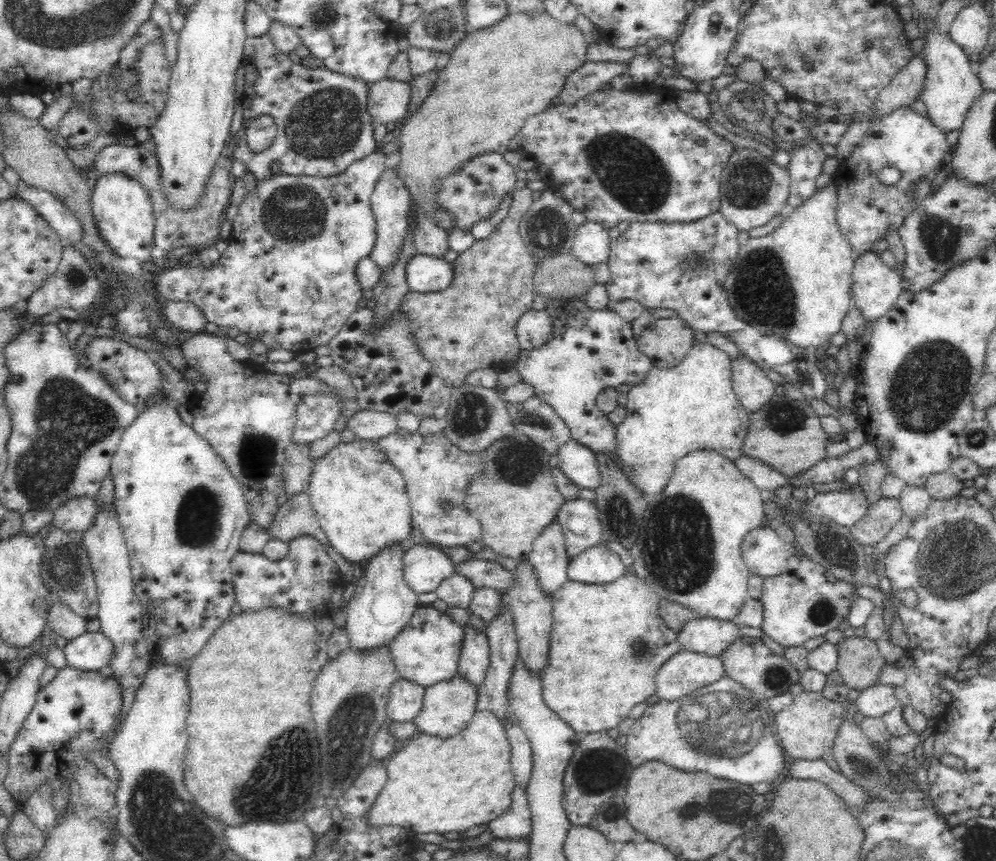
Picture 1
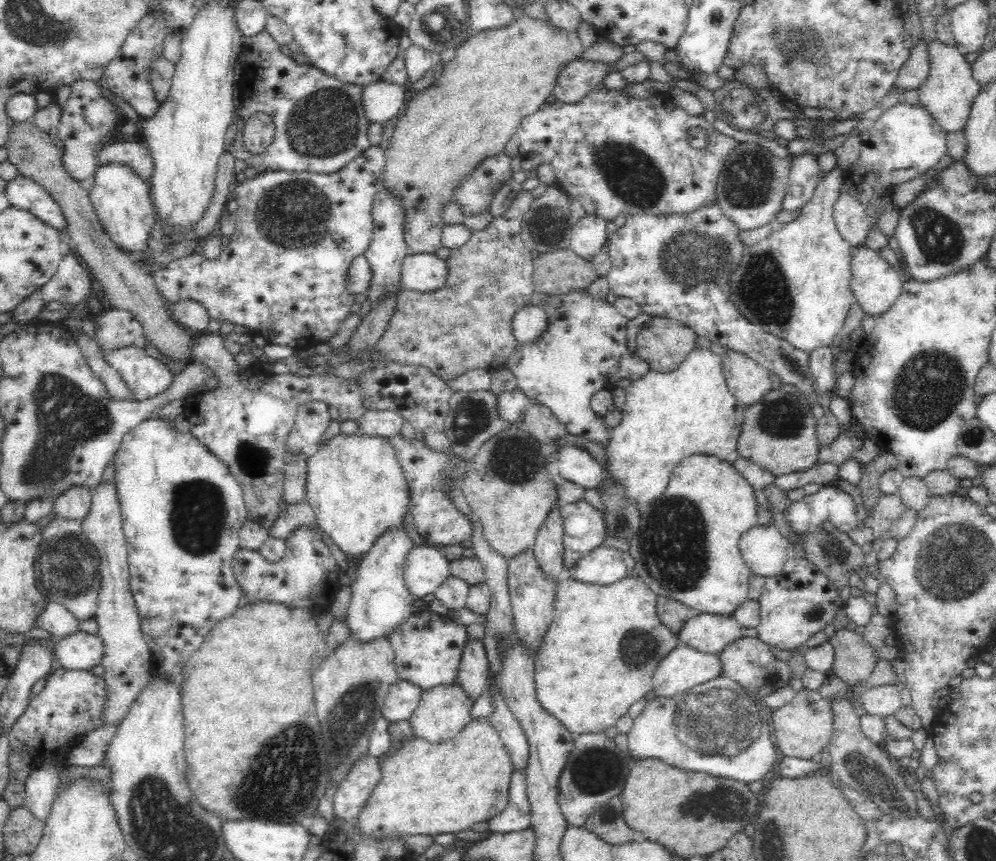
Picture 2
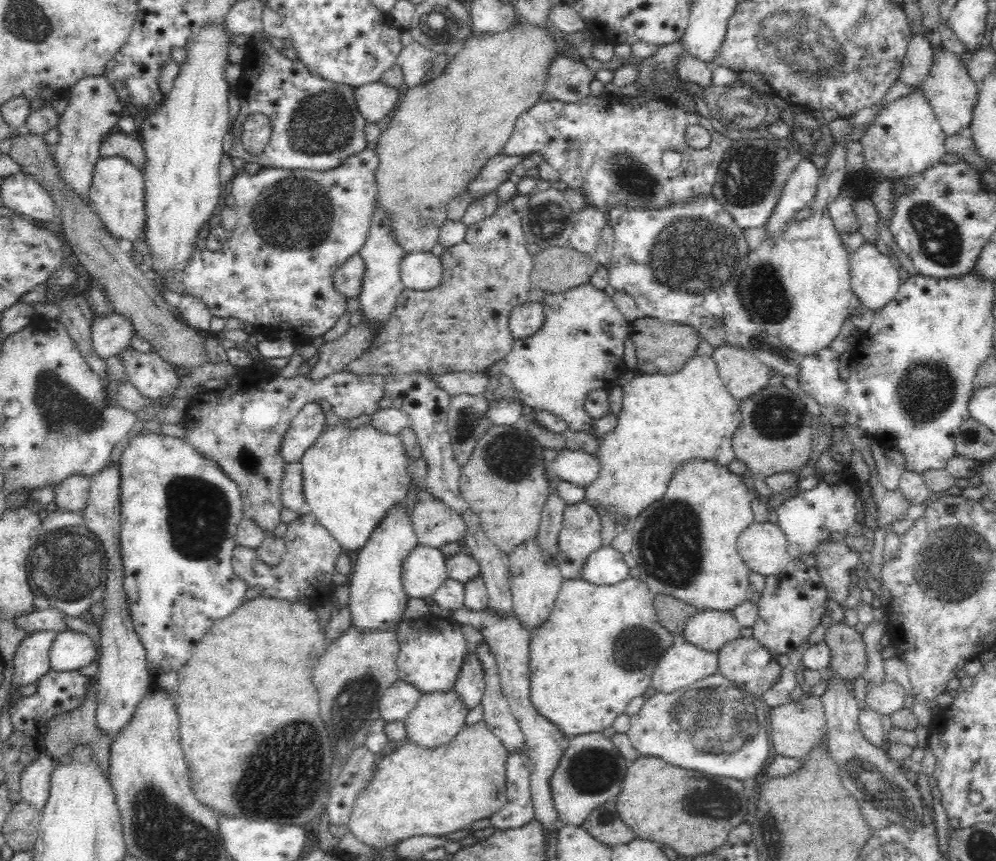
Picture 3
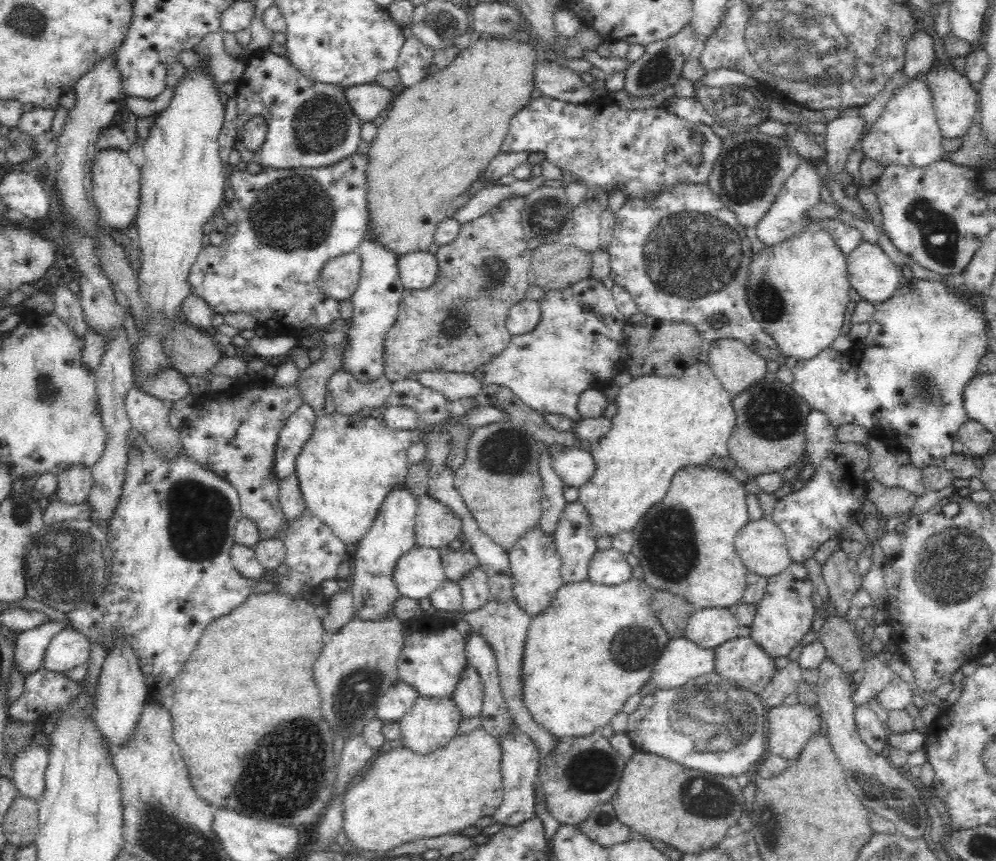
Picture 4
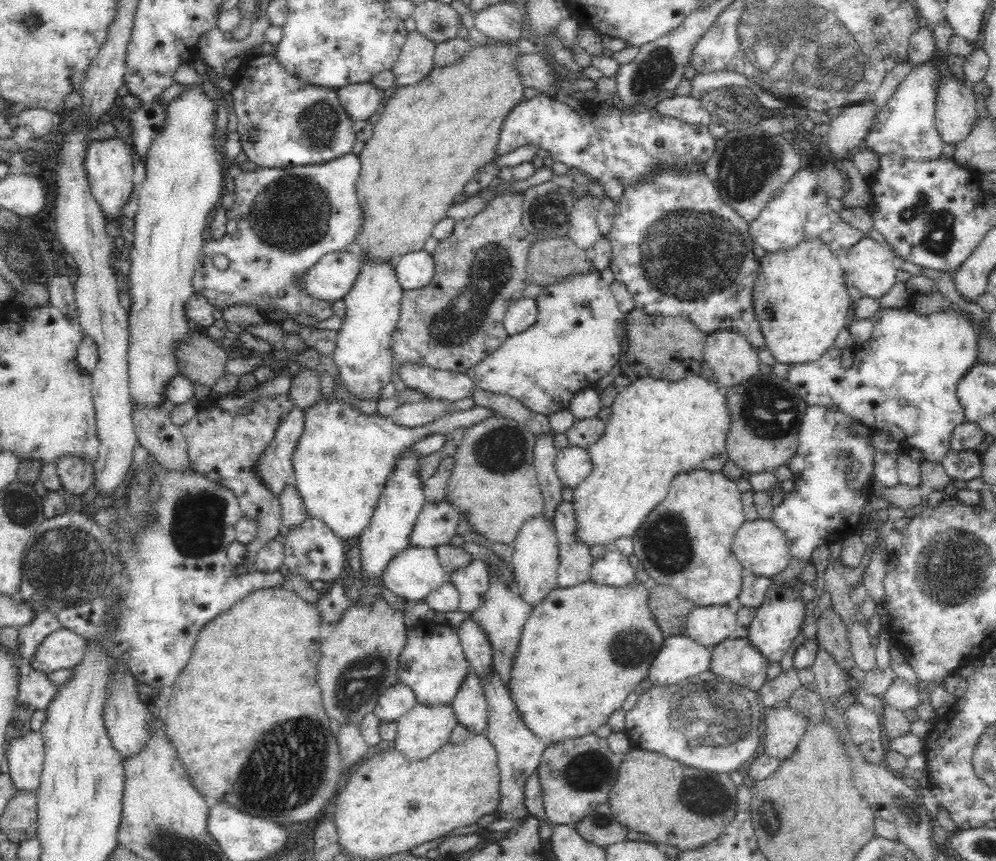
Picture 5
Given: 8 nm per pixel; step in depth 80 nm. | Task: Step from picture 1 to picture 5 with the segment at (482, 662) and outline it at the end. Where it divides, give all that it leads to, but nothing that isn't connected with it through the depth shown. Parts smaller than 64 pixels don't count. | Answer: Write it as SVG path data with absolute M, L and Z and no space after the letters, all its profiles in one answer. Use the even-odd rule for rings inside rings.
M473 671L467 675L452 702L456 724L470 731L470 735L485 734L488 722L486 699L478 675Z

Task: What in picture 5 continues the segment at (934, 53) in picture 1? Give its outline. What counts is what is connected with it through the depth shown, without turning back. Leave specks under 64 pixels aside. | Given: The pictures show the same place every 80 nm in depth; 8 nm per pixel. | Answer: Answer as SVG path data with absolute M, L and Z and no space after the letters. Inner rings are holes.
M955 76L952 78L942 77L937 84L935 125L948 151L970 134L976 121L976 101L974 100L976 98L972 93L971 86L962 83Z

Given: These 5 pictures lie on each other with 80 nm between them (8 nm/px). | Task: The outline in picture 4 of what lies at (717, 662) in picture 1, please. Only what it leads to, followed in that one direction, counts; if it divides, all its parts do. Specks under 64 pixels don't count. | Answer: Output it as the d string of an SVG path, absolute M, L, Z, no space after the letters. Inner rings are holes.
M674 637L654 664L650 681L656 689L672 689L714 671L715 649L702 648L689 638Z

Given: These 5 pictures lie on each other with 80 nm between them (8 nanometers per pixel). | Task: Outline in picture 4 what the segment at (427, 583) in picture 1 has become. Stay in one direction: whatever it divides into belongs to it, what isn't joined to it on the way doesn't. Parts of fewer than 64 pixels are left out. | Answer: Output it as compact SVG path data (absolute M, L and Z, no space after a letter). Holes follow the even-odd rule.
M432 547L411 548L396 560L392 572L398 594L417 601L428 598L446 579L440 551Z

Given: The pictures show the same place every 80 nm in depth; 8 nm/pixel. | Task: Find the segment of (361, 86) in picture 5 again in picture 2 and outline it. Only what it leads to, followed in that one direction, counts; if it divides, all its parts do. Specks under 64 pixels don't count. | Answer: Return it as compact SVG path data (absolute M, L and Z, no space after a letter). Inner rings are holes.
M386 81L362 85L362 107L371 123L384 123L394 116L398 117L405 108L408 86Z

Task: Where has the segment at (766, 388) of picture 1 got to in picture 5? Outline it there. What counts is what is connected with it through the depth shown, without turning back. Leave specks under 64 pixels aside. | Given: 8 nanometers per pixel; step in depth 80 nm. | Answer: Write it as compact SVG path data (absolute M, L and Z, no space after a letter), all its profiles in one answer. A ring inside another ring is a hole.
M716 328L710 334L705 335L704 364L711 368L713 376L716 376L718 386L721 389L740 384L759 375L764 369L749 340L734 329Z

